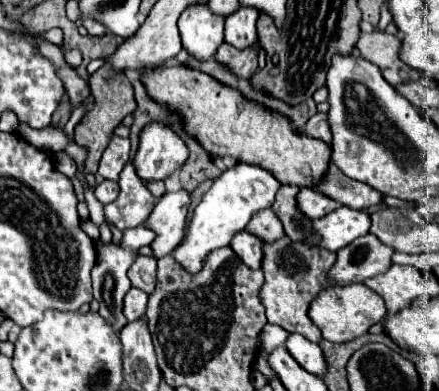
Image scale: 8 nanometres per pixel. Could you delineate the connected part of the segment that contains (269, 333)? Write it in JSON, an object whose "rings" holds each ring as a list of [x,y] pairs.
{"rings":[[[267,323],[267,325],[263,327],[263,331],[261,331],[261,339],[263,339],[263,357],[267,357],[271,349],[283,345],[283,343],[287,341],[287,337],[289,337],[289,333],[287,333],[285,329],[279,329],[279,327]]]}

